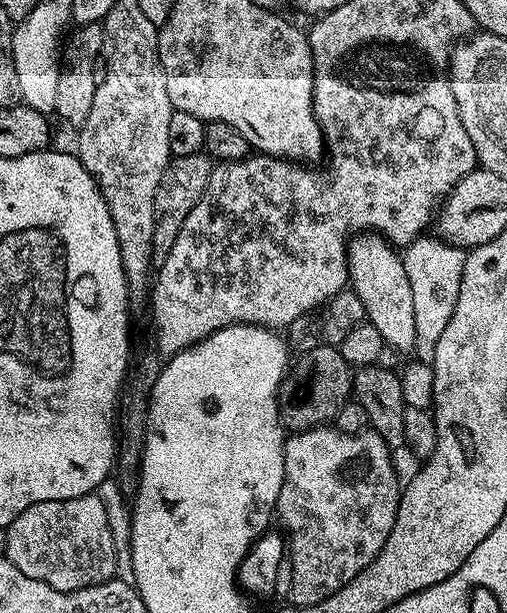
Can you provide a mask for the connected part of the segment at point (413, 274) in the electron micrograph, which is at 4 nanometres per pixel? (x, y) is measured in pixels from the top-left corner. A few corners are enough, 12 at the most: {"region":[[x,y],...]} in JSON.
{"region":[[439,238],[403,249],[414,294],[415,359],[458,302],[465,249]]}

